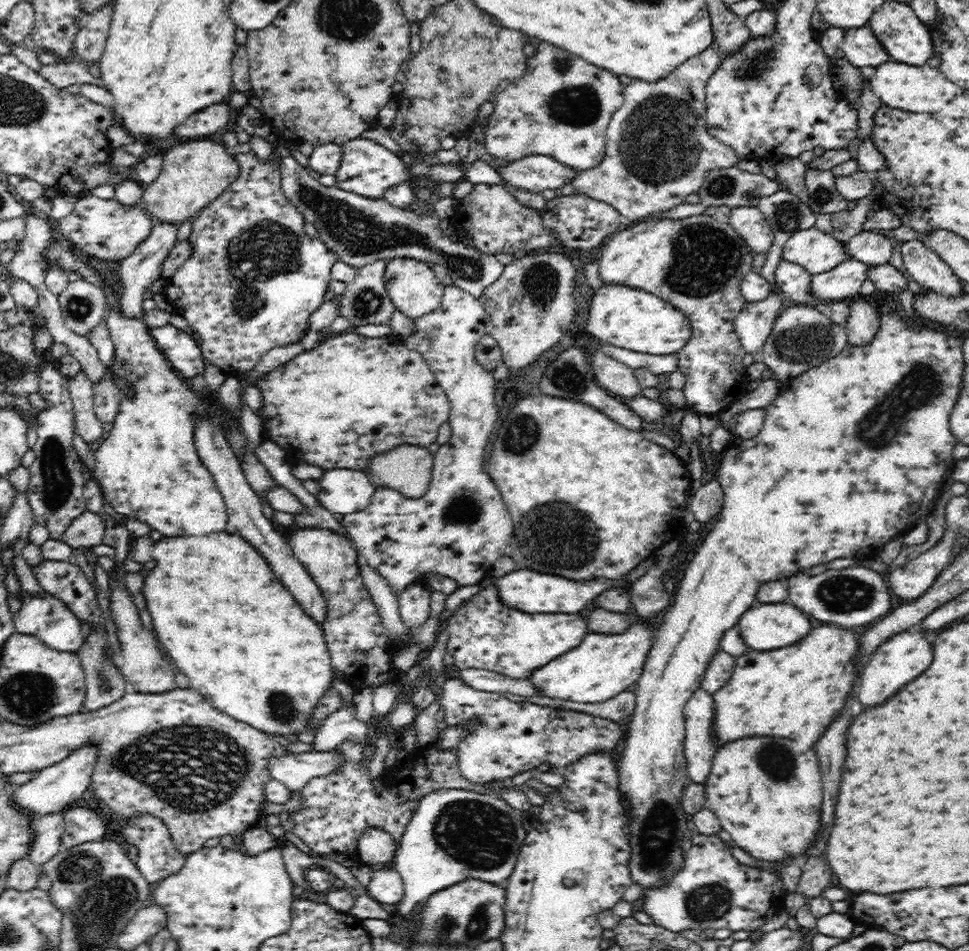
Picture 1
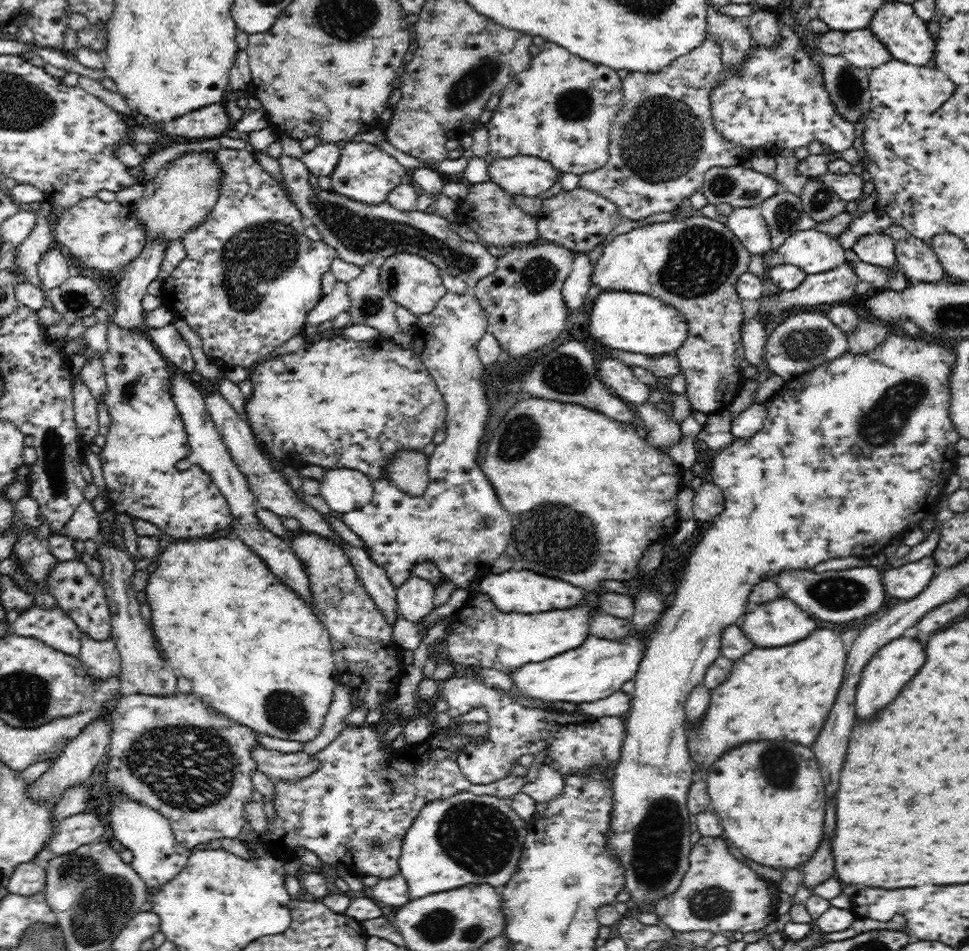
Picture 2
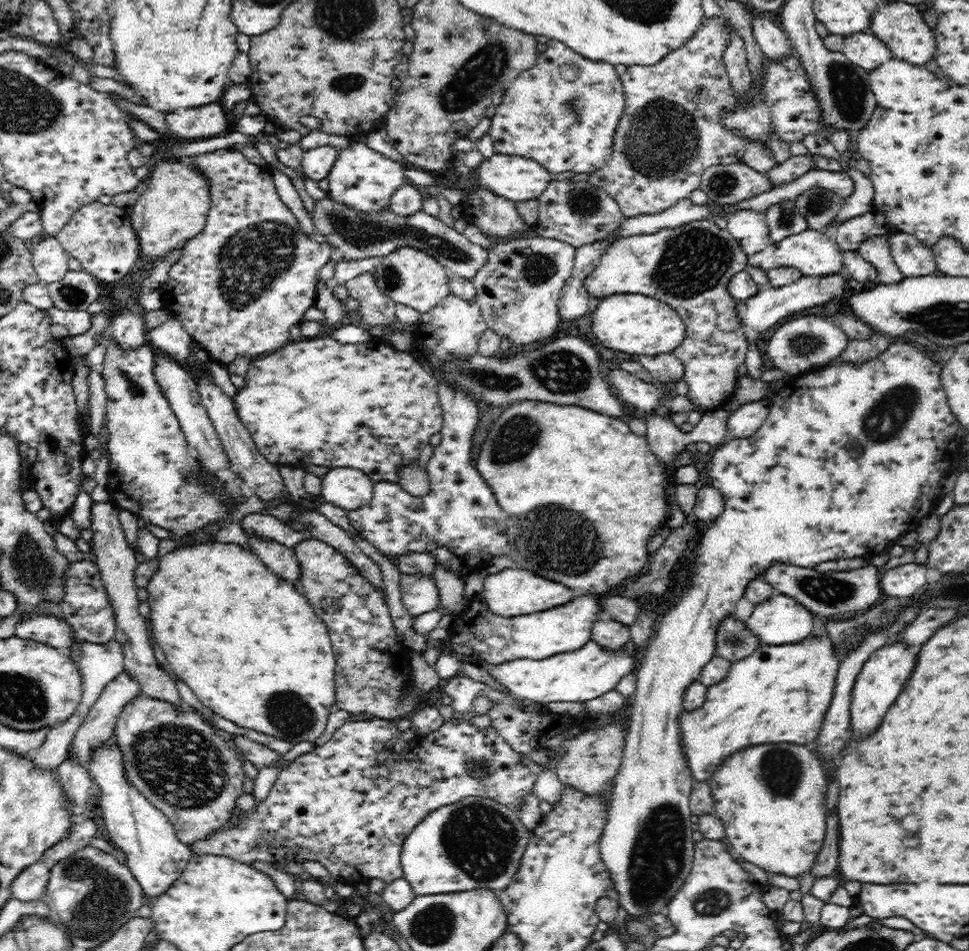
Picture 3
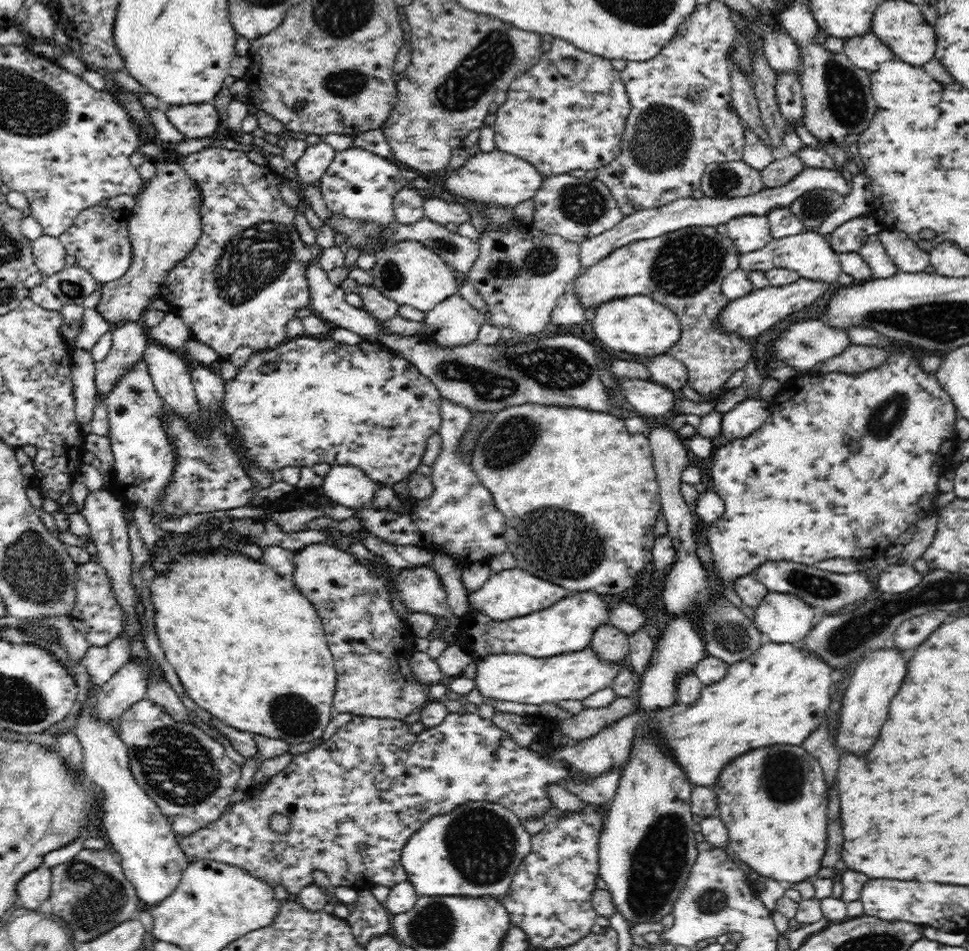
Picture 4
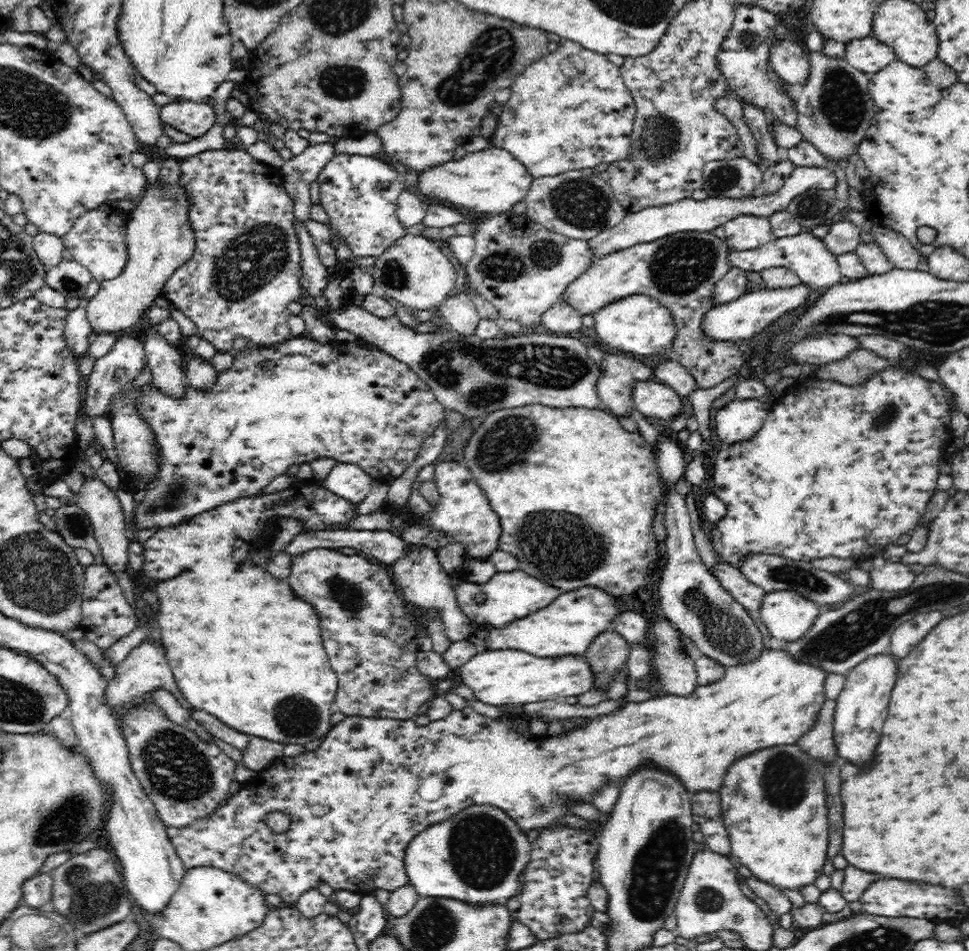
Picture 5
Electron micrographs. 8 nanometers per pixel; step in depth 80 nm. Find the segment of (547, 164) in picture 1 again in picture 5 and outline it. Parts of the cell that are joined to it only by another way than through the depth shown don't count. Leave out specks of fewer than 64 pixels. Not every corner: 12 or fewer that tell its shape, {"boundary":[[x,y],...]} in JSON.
{"boundary":[[489,146],[421,171],[415,188],[454,208],[505,213],[534,179]]}

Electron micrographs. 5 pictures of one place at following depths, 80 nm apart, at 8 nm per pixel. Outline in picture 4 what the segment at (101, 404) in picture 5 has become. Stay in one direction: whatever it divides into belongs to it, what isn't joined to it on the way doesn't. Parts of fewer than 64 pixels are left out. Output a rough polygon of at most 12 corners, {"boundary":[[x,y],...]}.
{"boundary":[[138,320],[111,328],[108,356],[96,365],[97,392],[136,364],[148,346]]}

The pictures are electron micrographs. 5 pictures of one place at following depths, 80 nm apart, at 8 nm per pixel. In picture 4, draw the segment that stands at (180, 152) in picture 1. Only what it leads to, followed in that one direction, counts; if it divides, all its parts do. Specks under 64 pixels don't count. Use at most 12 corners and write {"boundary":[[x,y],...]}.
{"boundary":[[159,163],[128,211],[133,250],[100,286],[111,327],[142,320],[202,234],[203,196]]}

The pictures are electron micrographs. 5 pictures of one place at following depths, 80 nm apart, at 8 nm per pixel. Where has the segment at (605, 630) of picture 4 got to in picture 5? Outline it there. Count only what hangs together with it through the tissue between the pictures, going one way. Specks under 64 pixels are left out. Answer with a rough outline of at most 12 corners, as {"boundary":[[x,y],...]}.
{"boundary":[[610,629],[585,650],[595,686],[609,688],[630,643]]}

